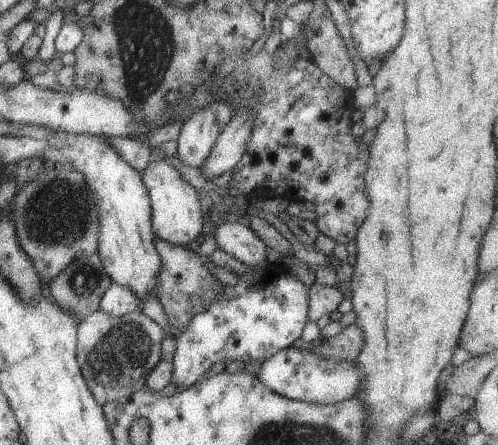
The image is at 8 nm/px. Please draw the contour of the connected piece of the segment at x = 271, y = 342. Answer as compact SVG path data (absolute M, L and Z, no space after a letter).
M286 263L264 264L257 268L250 268L247 274L239 278L240 282L236 287L224 285L224 293L210 303L204 312L194 315L189 327L183 329L176 338L176 352L171 361L172 382L176 384L175 393L182 392L197 383L215 363L236 359L241 359L245 364L249 361L263 363L278 351L291 347L293 342L301 337L303 327L308 322L309 288L297 280Z

